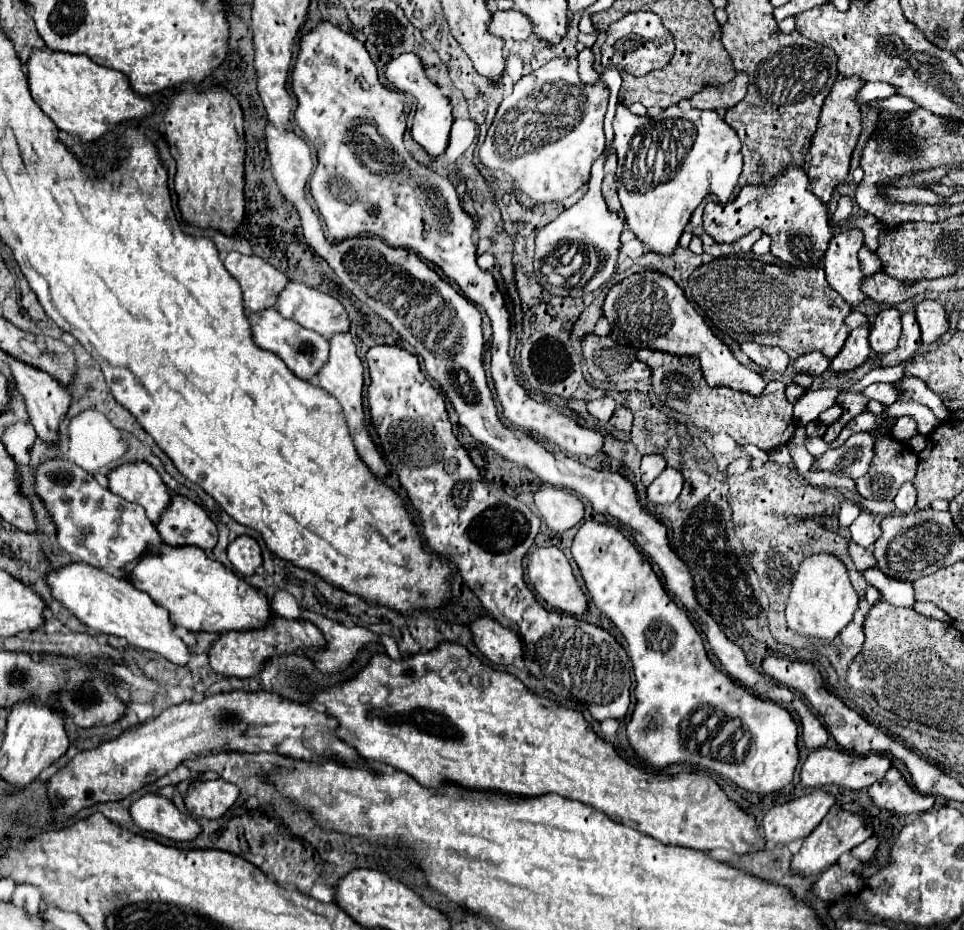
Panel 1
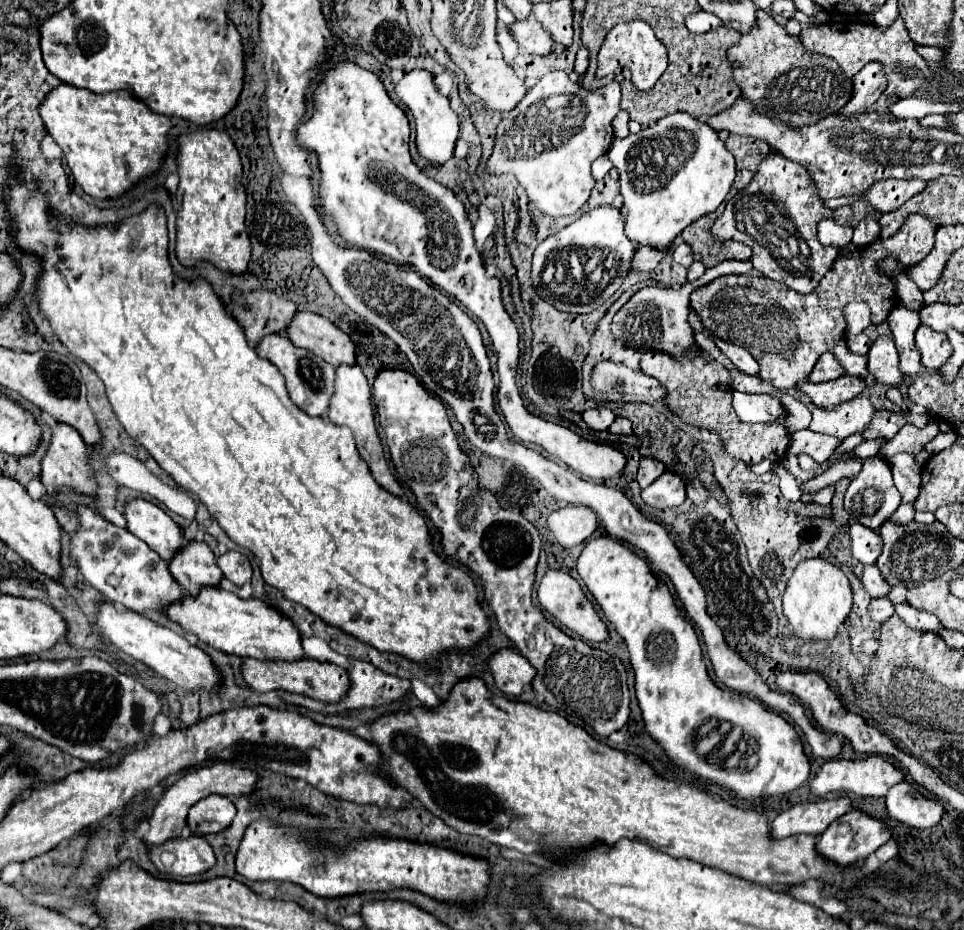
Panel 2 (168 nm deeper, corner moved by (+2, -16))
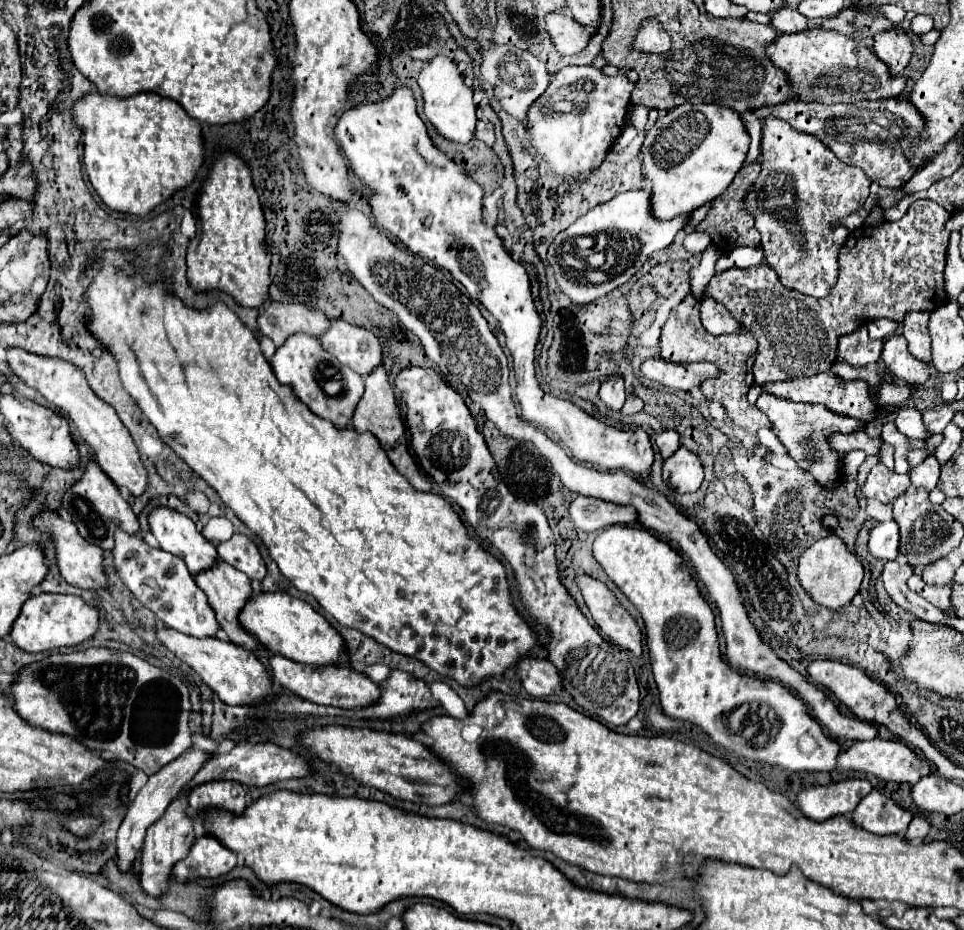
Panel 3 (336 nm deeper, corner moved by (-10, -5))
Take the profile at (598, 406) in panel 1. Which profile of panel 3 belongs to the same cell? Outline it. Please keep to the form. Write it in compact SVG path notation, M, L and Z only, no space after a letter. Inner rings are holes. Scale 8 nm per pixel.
M609 377L607 381L601 383L601 389L599 389L599 397L601 401L613 409L613 411L619 411L627 399L625 395L625 387L623 387L623 379L621 377Z

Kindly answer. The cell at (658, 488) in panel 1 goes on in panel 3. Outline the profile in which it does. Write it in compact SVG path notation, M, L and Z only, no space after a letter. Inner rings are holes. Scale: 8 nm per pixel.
M679 447L663 463L663 483L677 493L695 493L703 481L703 467L695 453Z

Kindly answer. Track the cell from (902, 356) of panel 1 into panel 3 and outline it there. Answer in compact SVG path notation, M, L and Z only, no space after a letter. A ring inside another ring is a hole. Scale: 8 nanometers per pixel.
M911 311L903 319L903 335L909 343L909 353L923 363L931 361L931 341L927 333L927 311Z

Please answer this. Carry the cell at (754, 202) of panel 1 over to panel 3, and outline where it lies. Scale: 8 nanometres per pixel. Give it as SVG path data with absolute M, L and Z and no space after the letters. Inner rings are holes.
M773 117L765 119L761 161L761 175L747 189L745 209L751 213L751 217L755 217L755 227L761 233L761 249L765 253L765 261L777 271L779 281L785 287L797 289L799 293L811 297L827 297L837 283L837 257L841 245L847 241L849 235L849 229L845 225L833 225L849 213L857 213L865 205L871 181L861 169L837 161L837 157L829 153L829 149L825 149L825 145L821 145L821 141L817 141L815 137L807 133L797 133L789 123Z

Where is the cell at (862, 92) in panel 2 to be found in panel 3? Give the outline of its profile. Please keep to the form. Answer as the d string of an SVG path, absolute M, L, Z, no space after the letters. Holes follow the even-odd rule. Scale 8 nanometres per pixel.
M893 27L889 31L881 31L875 35L873 53L889 67L891 77L901 75L901 71L907 67L911 59L911 51L911 37L901 27Z

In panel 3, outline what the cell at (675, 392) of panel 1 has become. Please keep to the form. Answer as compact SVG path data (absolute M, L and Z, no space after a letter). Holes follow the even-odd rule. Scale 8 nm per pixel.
M687 295L681 301L681 305L671 311L667 323L663 325L659 347L661 347L661 359L665 361L671 361L671 363L705 363L707 361L719 369L719 377L703 381L699 389L709 401L721 403L737 427L745 429L751 435L757 435L757 431L763 427L773 429L771 421L755 405L747 401L747 391L753 385L751 369L753 369L755 355L757 355L757 341L747 329L735 335L717 335L717 337L707 333L699 319L697 299L693 295Z

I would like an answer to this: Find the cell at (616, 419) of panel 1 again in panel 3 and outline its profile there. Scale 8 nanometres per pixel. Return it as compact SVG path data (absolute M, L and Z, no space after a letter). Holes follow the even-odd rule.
M627 397L625 405L623 405L623 409L621 409L621 415L629 417L629 415L635 415L635 413L639 413L639 411L643 411L643 401L641 401L639 397Z

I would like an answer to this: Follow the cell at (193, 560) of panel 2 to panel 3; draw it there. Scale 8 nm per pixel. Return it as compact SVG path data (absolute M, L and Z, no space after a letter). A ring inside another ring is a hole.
M219 559L213 567L203 569L201 573L197 573L195 583L197 583L197 587L201 587L201 591L207 595L209 605L213 607L215 617L217 617L221 629L225 631L225 635L227 635L233 643L237 643L237 645L245 645L247 649L255 649L255 647L257 647L257 641L255 641L249 633L245 633L245 631L239 627L239 621L237 621L237 615L241 613L245 601L251 597L251 579L245 577L245 573L233 569L229 563L225 563L225 561Z

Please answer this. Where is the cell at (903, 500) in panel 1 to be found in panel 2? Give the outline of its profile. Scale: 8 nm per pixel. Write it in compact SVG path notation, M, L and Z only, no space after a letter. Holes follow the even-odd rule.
M895 454L887 460L891 464L891 474L897 490L903 496L903 502L913 502L919 496L921 468L915 464L913 454Z

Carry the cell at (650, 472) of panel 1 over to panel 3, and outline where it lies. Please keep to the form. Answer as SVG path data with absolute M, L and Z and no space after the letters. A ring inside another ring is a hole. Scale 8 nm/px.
M663 431L663 433L659 433L657 439L655 439L655 443L657 443L657 449L659 449L659 453L661 453L663 459L669 459L669 455L673 455L681 447L679 433L675 433L675 431Z

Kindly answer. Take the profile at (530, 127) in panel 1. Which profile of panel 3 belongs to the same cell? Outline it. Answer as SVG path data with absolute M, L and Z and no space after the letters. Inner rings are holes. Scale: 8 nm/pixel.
M569 65L559 69L545 93L527 111L527 139L531 147L555 175L583 183L601 167L613 141L621 135L633 87L625 77L607 77L595 67Z

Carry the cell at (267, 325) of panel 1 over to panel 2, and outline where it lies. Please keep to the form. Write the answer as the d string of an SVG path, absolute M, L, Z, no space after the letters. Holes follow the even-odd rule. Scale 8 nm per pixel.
M269 334L265 336L257 348L255 348L257 356L273 362L279 372L285 378L287 384L287 392L291 396L291 400L309 416L325 416L327 408L329 408L329 400L333 396L333 384L335 384L335 368L331 364L327 364L325 360L321 360L319 356L315 356L309 350L297 348L289 342L287 336L281 334Z

